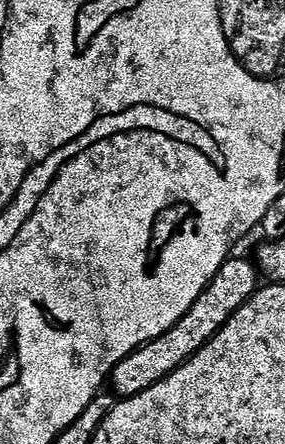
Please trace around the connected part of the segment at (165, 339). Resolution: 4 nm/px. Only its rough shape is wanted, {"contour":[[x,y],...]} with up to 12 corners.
{"contour":[[232,257],[193,309],[115,366],[114,394],[145,393],[185,365],[255,295]]}

